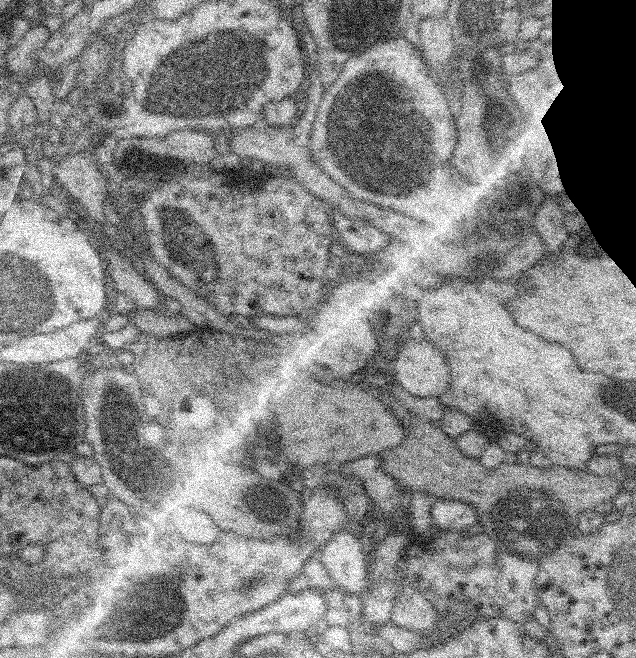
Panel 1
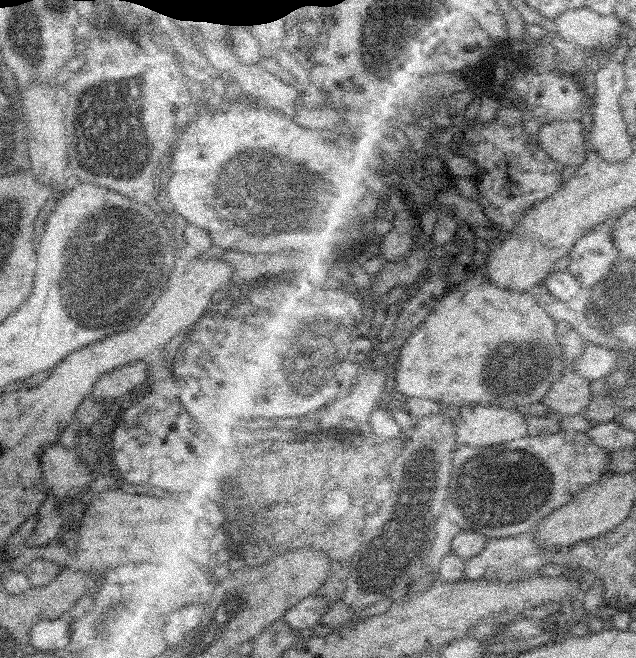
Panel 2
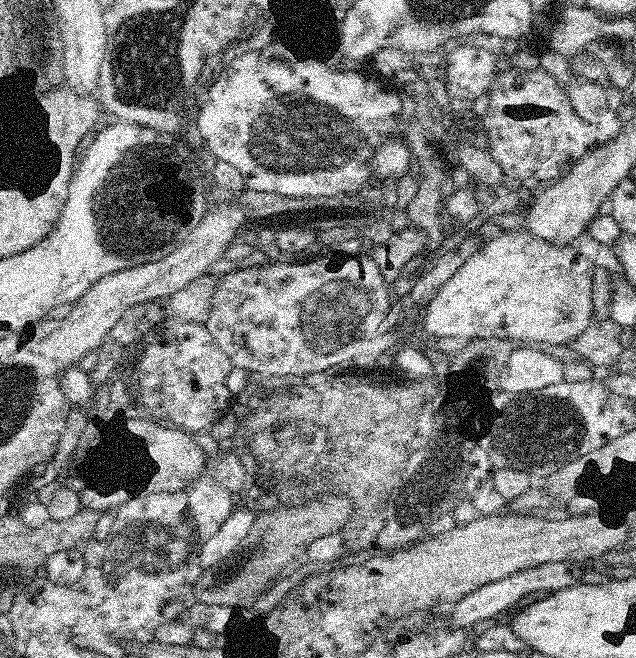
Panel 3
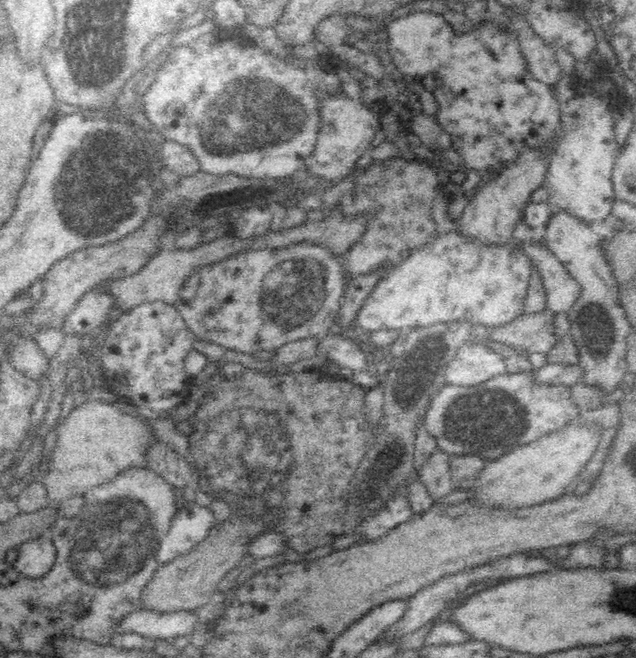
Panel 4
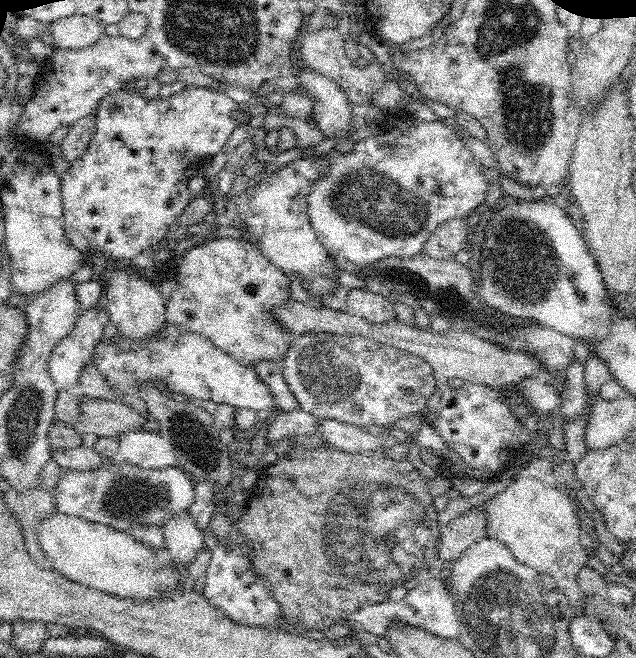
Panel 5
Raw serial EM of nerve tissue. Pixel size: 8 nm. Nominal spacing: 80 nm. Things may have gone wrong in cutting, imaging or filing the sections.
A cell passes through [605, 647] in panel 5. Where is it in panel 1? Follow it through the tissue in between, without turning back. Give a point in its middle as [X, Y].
[449, 514]

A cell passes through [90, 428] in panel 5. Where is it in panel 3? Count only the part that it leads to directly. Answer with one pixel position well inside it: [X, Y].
[603, 344]

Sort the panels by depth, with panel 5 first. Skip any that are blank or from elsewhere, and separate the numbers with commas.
5, 4, 3, 2, 1

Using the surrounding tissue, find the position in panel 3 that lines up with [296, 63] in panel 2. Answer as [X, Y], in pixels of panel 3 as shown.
[341, 3]

